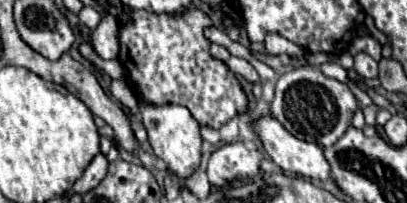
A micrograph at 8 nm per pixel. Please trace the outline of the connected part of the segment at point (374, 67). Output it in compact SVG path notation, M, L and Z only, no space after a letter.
M358 53L354 57L354 69L362 79L376 79L378 77L378 63L368 53Z

